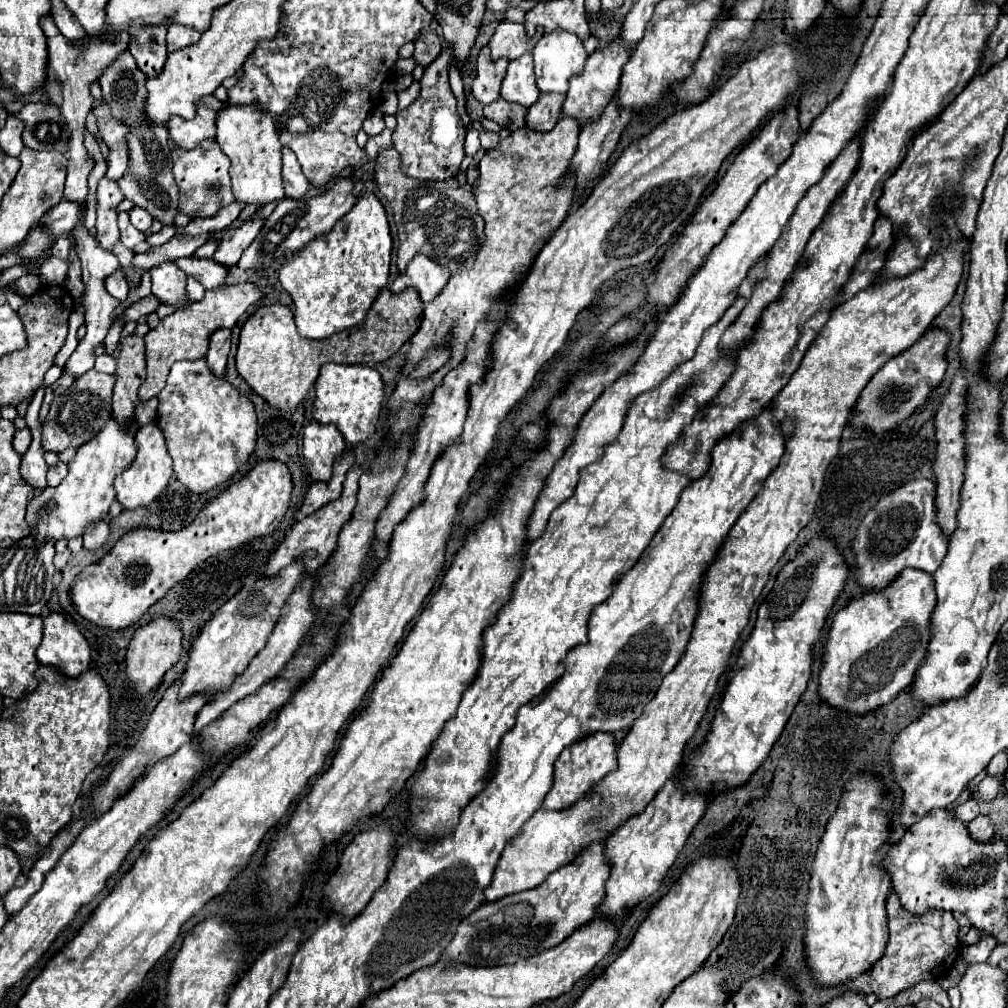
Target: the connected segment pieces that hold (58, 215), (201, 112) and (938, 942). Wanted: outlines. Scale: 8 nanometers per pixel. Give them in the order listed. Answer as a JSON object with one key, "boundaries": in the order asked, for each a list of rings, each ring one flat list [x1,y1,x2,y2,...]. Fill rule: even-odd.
{"boundaries":[[[63,198,53,210,49,210,39,220,39,224,43,228,51,230,51,234,55,234,55,236,67,236,75,228,75,224,81,220,83,210,85,210,83,204,77,204,77,202]],[[207,96,201,100,197,116,193,120,183,120,179,116,173,116,167,124,169,136,175,140,177,146,185,150,197,148,203,140,215,138,217,130,217,114,225,108,223,102,219,102,215,96]],[[891,892,889,900,887,900,887,920,889,920,889,944,887,944,885,954,871,968,871,988,879,996,879,1000,893,998,901,990,911,988,921,980,941,980,949,974,949,970,953,968,953,962,959,956,959,938,957,938,959,924,953,918,951,912,947,912,947,910,929,910,929,914,915,916,915,914,909,914,901,906,901,902,897,898,897,892]]]}

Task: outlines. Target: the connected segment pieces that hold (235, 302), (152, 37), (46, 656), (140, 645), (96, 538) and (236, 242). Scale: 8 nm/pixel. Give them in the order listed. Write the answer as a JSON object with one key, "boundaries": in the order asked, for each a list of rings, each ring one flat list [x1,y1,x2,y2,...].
{"boundaries":[[[237,284,237,286,221,286,219,290,207,290,205,298,193,302,187,310,177,310,163,318,157,328,145,334,145,356,147,356,147,380,139,388,141,402,157,396,165,388,165,380,169,368,177,360,199,360,207,354,209,336,219,328,233,328,237,320,247,312,249,306,261,300,261,292,255,284]],[[133,26,129,52,133,54,137,68,147,76,157,76,167,60,167,26]],[[51,612,43,624,43,642,37,648,39,664,53,666,67,678,77,678,89,670,91,648,77,628,55,612]],[[155,618,153,622,135,630,125,658,125,674,133,684,133,692,147,694,159,686,165,672,179,660,181,654,181,630,179,624,169,618]],[[105,520,89,524,89,528,85,530,85,536,83,536,83,548,91,550,91,552,99,550,107,542,109,534,111,534,111,528]],[[255,218,255,220,247,220,243,222,243,226,235,228,235,230,229,230,223,240,219,242,215,254,213,254,213,260,221,262,221,266,233,266,237,264,237,260,241,258,245,246,249,246,253,242,253,238,259,234,263,226,263,220]]]}

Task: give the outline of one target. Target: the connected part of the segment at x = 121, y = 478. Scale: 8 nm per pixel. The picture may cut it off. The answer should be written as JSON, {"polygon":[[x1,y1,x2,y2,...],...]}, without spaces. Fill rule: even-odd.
{"polygon":[[155,422,141,426,135,434,135,444,137,444,137,456,131,462,131,466,115,478,115,492,117,492,117,502,125,510,135,510,141,506,149,506,155,498,161,496,161,492,167,488,169,478,173,476,173,466,171,466,171,456,165,446,163,432]]}

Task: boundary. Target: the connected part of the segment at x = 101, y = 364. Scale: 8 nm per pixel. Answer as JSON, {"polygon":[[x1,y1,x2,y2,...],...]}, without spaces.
{"polygon":[[102,354,96,358,94,369,98,372,114,374,116,370,116,360,107,354]]}

